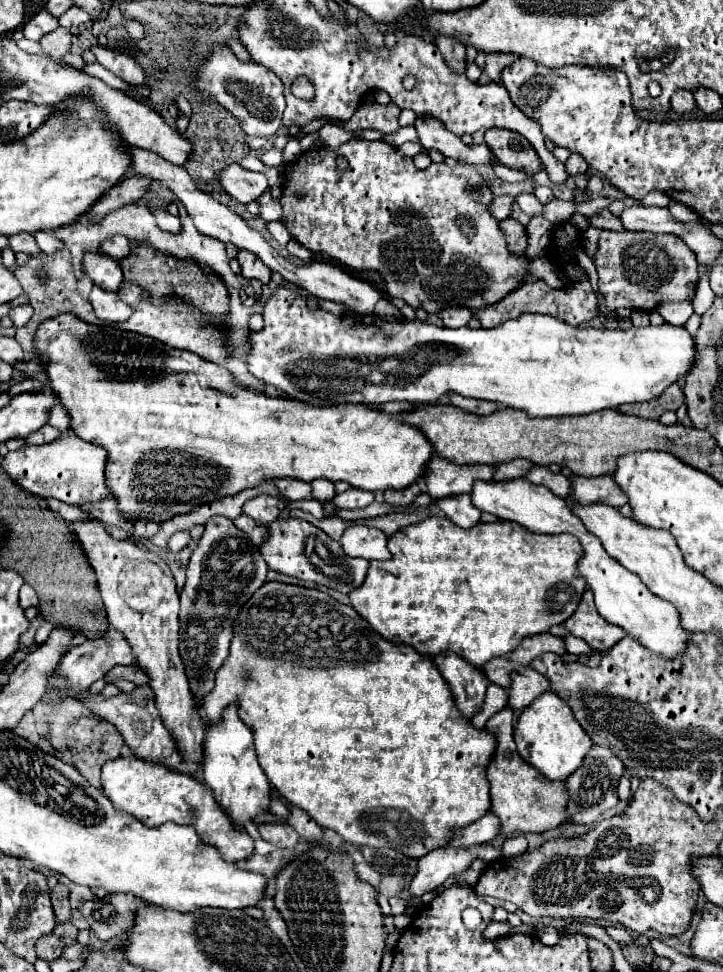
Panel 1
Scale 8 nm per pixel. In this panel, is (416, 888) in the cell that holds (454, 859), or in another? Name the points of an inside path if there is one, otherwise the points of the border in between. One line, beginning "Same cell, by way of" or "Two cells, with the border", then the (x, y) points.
Same cell, by way of (427, 881)

